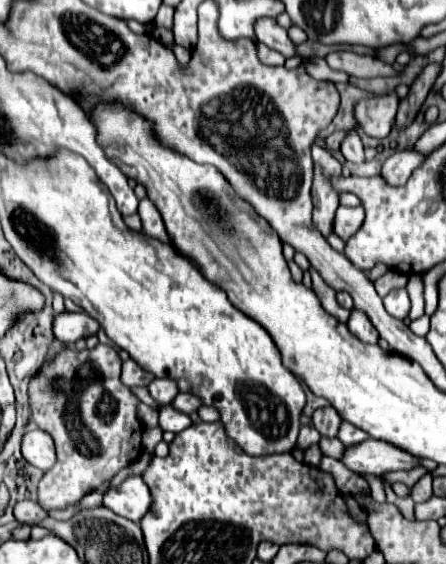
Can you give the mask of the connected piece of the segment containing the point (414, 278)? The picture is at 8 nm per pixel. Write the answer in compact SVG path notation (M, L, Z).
M411 275L409 277L407 291L409 291L409 299L411 299L409 319L417 319L417 317L423 315L423 283L421 283L421 275Z

